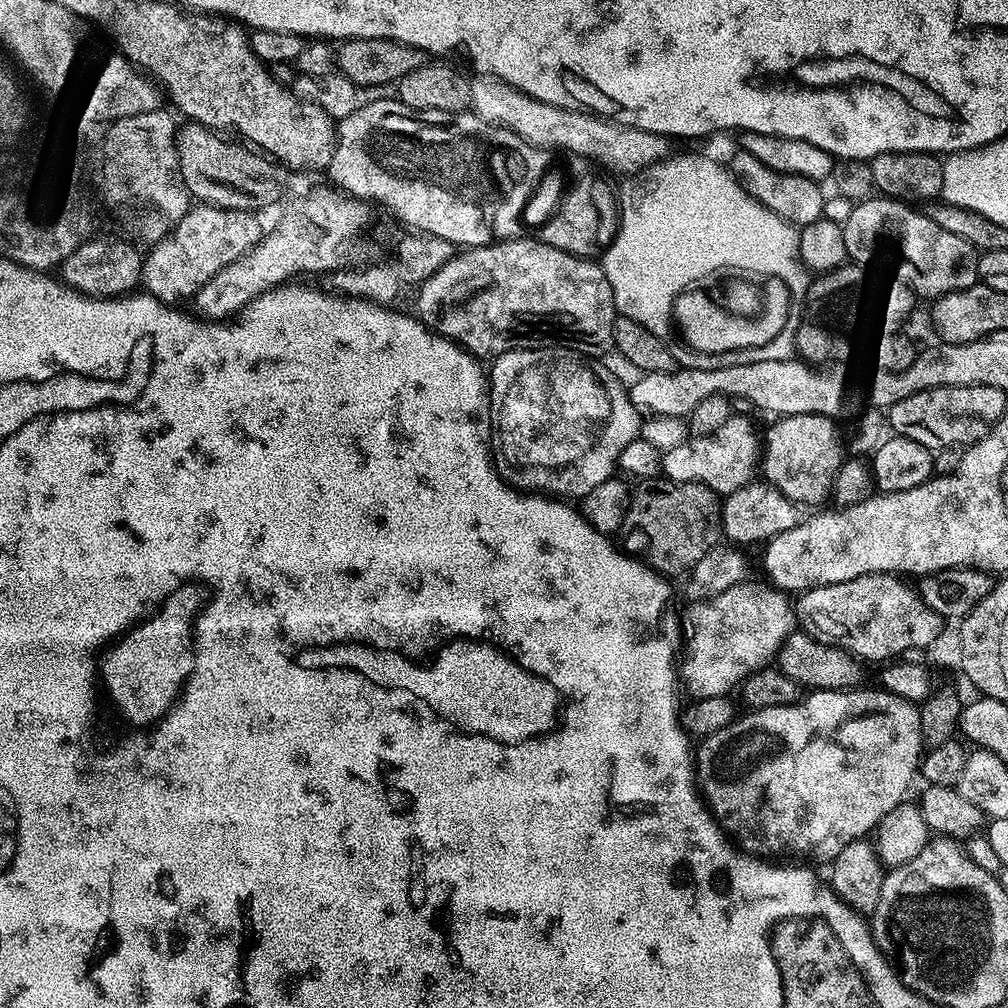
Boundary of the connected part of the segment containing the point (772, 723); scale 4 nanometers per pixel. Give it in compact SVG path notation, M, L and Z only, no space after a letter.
M865 687L863 690L848 690L843 694L827 690L812 690L798 704L790 706L770 706L749 711L722 730L703 737L704 744L695 749L694 767L698 777L698 788L705 804L708 805L717 824L743 851L761 858L780 858L783 852L793 852L796 856L809 856L812 860L831 862L850 842L863 840L877 827L884 815L903 803L908 795L912 779L917 779L924 739L920 733L920 710L915 703L904 700L892 692Z

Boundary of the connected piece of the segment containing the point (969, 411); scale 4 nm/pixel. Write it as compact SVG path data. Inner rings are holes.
M938 386L930 390L922 390L918 394L910 394L910 398L902 398L902 402L894 402L886 410L886 417L891 431L902 438L910 438L910 442L918 442L933 450L950 446L971 446L992 433L992 428L1000 421L1006 411L1004 404L1005 389L994 386Z

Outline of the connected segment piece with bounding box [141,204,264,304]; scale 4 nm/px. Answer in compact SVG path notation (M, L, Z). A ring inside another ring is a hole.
M193 205L175 224L176 235L169 236L166 242L150 258L141 276L145 291L158 297L164 303L177 303L178 299L193 297L213 276L248 252L264 235L256 212L230 210L214 205Z

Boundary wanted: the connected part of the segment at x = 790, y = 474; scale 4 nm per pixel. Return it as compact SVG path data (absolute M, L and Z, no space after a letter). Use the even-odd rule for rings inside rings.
M798 414L781 416L762 436L763 479L797 505L820 504L833 495L833 484L846 459L846 444L840 441L837 421L830 416Z

